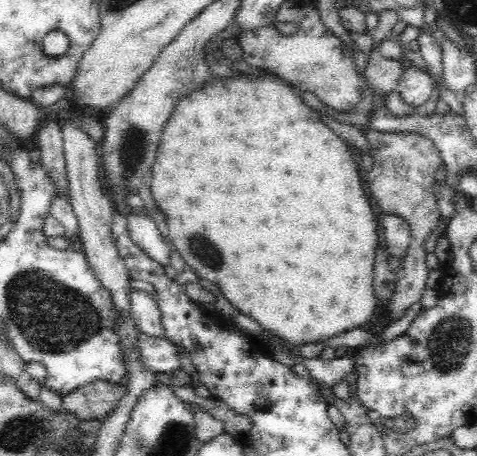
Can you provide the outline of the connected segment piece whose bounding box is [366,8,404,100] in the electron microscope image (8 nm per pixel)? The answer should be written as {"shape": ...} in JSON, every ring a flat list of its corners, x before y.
{"shape":[[394,8,382,10,378,14,378,26,368,30,368,36,374,40,374,50,372,50,370,62,366,66,366,82,376,92,378,100,384,100,388,94,396,92,400,86,400,78,404,74,404,68,400,66,400,62,390,60,390,58,382,58,380,48,378,48,380,40,390,40,388,36,398,20,400,18]]}

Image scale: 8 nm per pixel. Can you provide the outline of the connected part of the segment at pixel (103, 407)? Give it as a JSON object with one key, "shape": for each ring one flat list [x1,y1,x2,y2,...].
{"shape":[[92,382,88,386,76,388,70,394,64,394,62,408,80,416,84,422,104,420,118,408,120,400,126,396,126,386,110,382]]}

